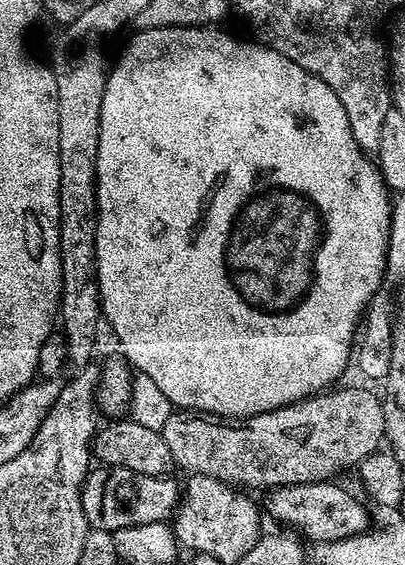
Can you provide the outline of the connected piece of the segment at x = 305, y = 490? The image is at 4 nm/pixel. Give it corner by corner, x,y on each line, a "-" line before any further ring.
323,482
321,484
296,484
289,488
271,488
264,504
264,512
267,517
279,520
279,525
294,526
290,524
299,524
302,527
301,535
307,541
318,540
317,542
329,542
331,540
343,540
349,536
363,535
371,527
370,516
366,513
366,508
349,492
346,488
341,488
338,482

